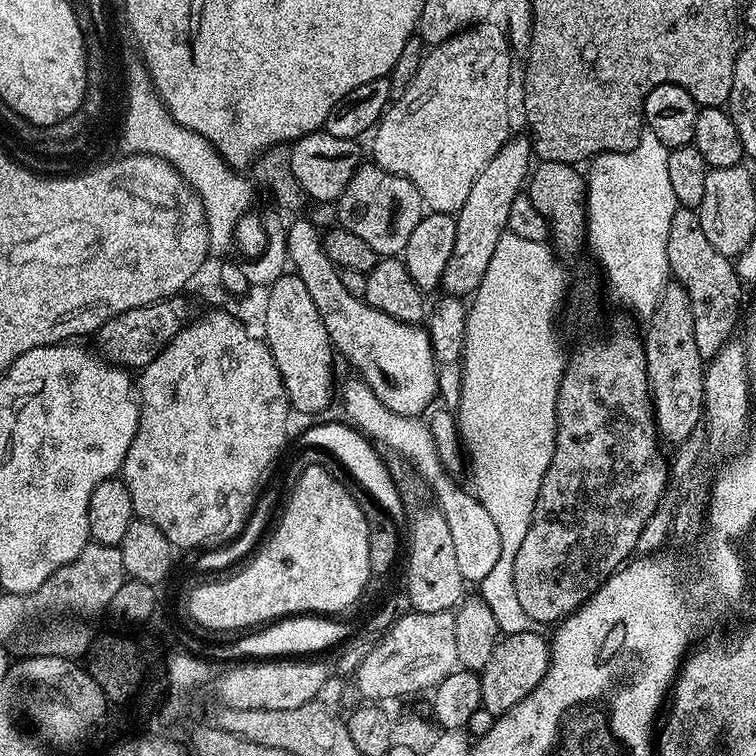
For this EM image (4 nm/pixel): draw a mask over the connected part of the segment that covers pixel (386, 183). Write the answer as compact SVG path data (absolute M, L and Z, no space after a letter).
M375 162L361 163L346 190L342 190L335 208L340 219L337 220L339 227L350 230L350 234L358 234L358 238L364 239L380 258L399 257L414 226L418 226L420 217L426 212L426 205L414 182L386 171Z

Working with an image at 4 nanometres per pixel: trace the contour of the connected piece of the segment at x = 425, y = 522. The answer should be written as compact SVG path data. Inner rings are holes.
M438 510L420 512L411 517L411 522L412 537L406 540L408 569L404 572L404 580L408 583L406 591L413 609L426 614L453 611L465 599L466 581L462 578L462 570L458 570L450 526L446 526L446 518Z

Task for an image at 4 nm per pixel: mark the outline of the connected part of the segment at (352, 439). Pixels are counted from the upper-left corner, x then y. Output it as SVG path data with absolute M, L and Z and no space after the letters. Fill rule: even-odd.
M326 422L306 429L301 445L307 448L321 448L330 452L339 461L341 467L346 472L348 470L347 475L359 482L393 521L400 524L403 523L404 518L407 519L408 514L404 512L404 502L393 476L376 452L378 451L377 447L363 433L344 422L341 424Z

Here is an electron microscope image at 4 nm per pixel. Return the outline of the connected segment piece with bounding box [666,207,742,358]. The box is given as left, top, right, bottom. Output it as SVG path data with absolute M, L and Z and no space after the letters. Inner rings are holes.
M677 207L674 219L670 221L670 234L666 238L666 258L669 273L675 283L680 284L690 294L690 302L694 310L694 339L698 346L698 354L706 358L718 354L722 346L733 339L736 323L742 320L742 304L740 308L740 287L742 281L736 273L735 263L723 256L714 246L710 246L710 238L702 231L700 213L695 208Z

